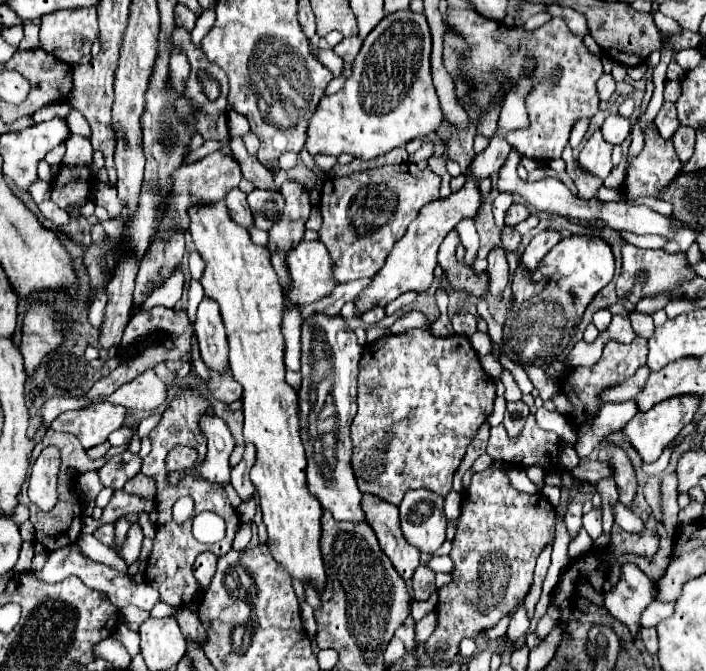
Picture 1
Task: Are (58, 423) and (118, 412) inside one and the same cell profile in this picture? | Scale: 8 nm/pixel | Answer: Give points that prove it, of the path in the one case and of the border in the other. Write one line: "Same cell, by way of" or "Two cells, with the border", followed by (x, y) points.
Same cell, by way of (77, 424)

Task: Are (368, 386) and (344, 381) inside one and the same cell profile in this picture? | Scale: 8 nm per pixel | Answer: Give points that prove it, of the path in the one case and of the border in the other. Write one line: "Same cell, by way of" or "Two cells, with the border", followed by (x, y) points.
Two cells, with the border (363, 347), (363, 355), (361, 356), (361, 361), (359, 362), (358, 373), (358, 410), (350, 427), (350, 437), (352, 442), (351, 464)

